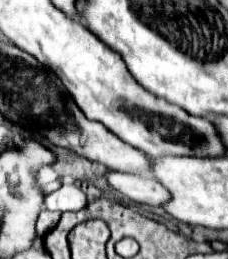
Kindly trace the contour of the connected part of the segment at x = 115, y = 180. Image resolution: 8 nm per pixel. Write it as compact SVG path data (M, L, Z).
M111 171L107 175L107 181L115 191L123 193L125 197L129 197L135 203L143 203L143 205L151 205L151 207L163 207L171 199L169 191L151 175L141 177L141 175Z

